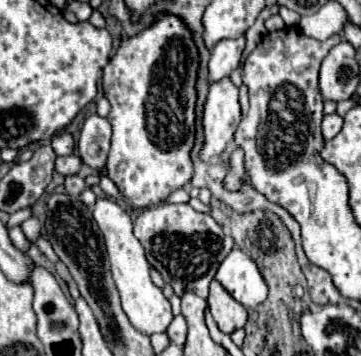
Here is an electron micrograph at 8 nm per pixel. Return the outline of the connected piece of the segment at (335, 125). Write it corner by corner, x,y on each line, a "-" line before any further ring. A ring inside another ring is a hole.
333,112
333,114
329,114
329,116
323,118
321,128
323,128
323,138
331,140
343,128
343,118
337,112

